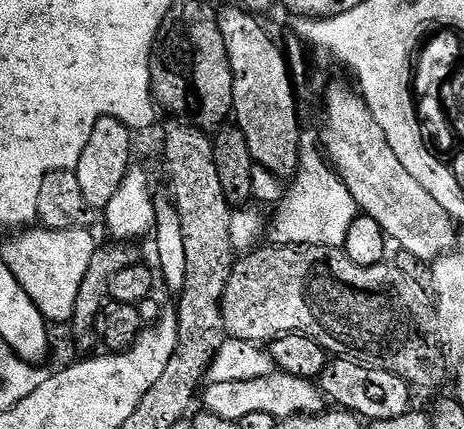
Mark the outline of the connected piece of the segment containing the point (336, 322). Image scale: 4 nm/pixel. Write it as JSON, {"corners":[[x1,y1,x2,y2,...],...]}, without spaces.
{"corners":[[278,245,260,246,250,252,246,257,240,258,231,270,231,276,227,282,227,288,223,294,223,329,230,338,258,343,260,345,270,344,281,335,304,335,313,341,320,343,332,356,351,359,353,362,361,363,375,370,387,370,397,377,403,378,412,388,439,387,447,379,447,359,439,348,441,332,439,329,439,317,435,314,435,304,428,288,423,287,415,279,410,279,399,267,390,267,387,261,362,267,357,265,347,256,347,252,337,247,281,247]]}

